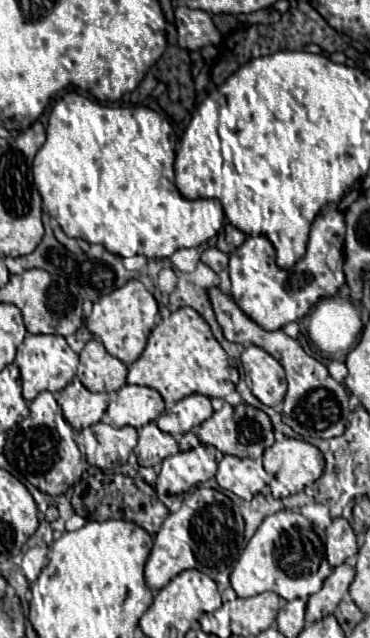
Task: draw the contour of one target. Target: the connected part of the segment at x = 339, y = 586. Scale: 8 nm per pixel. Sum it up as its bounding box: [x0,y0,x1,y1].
[306,564,354,622]

